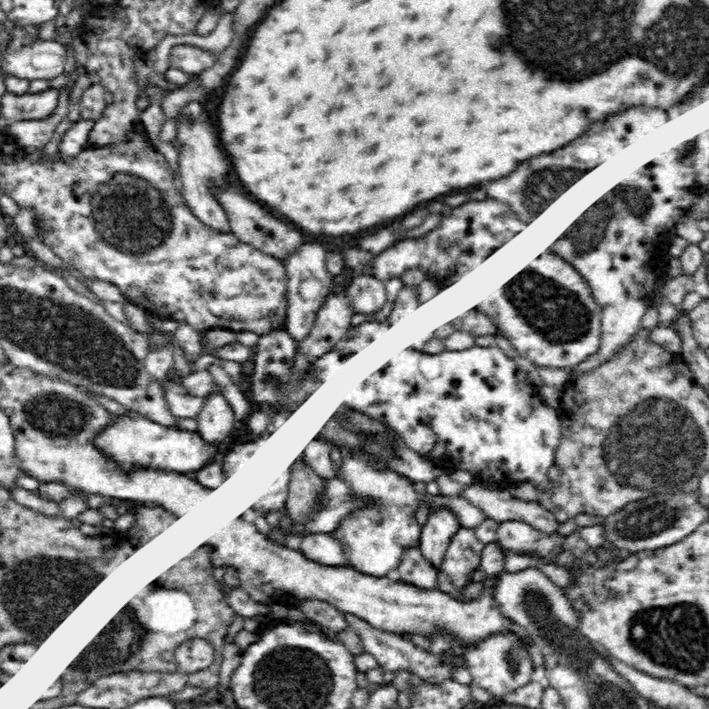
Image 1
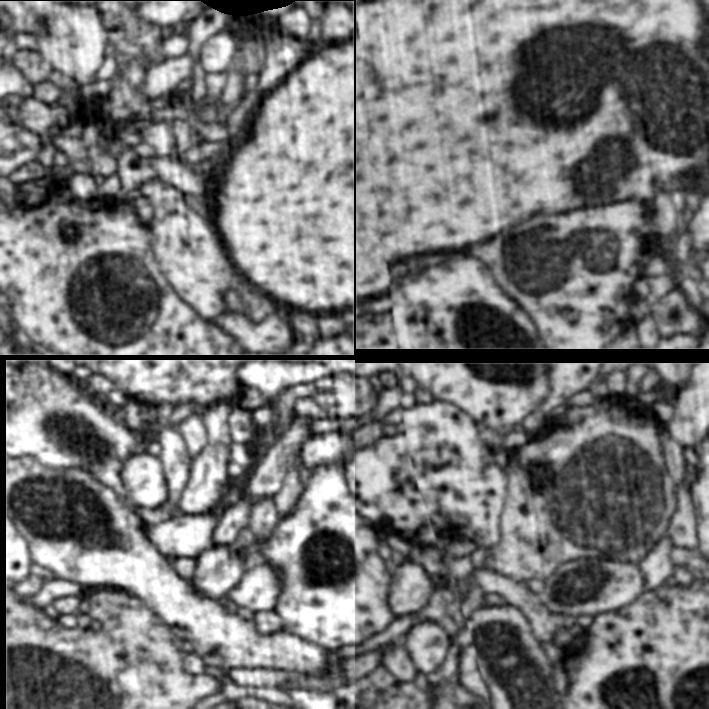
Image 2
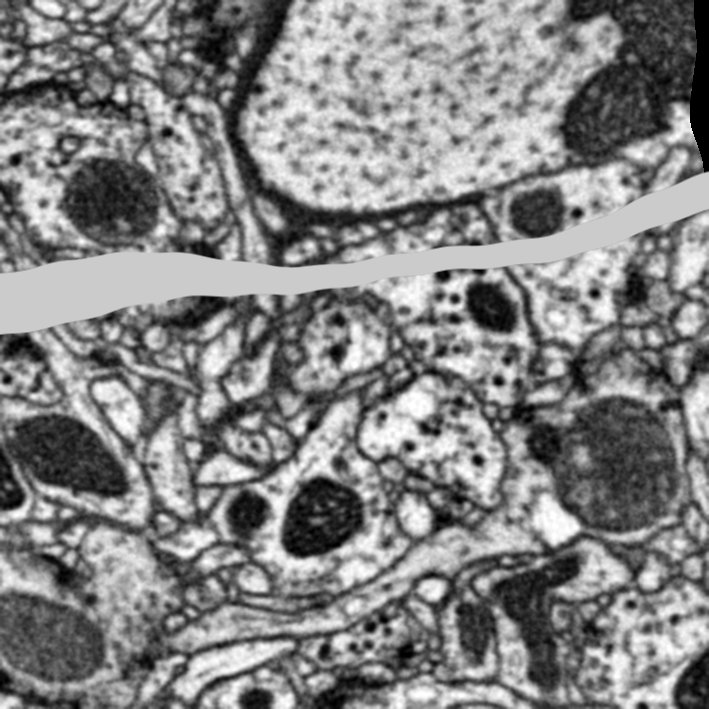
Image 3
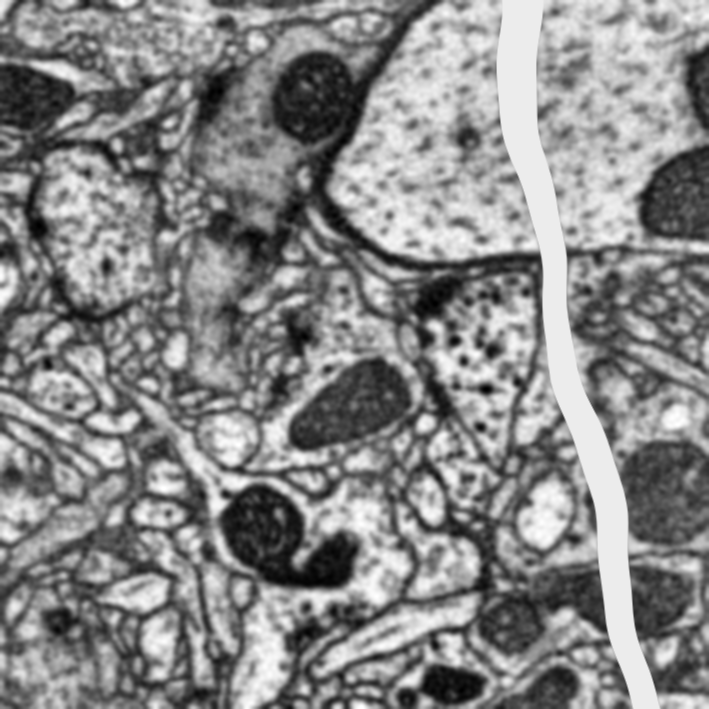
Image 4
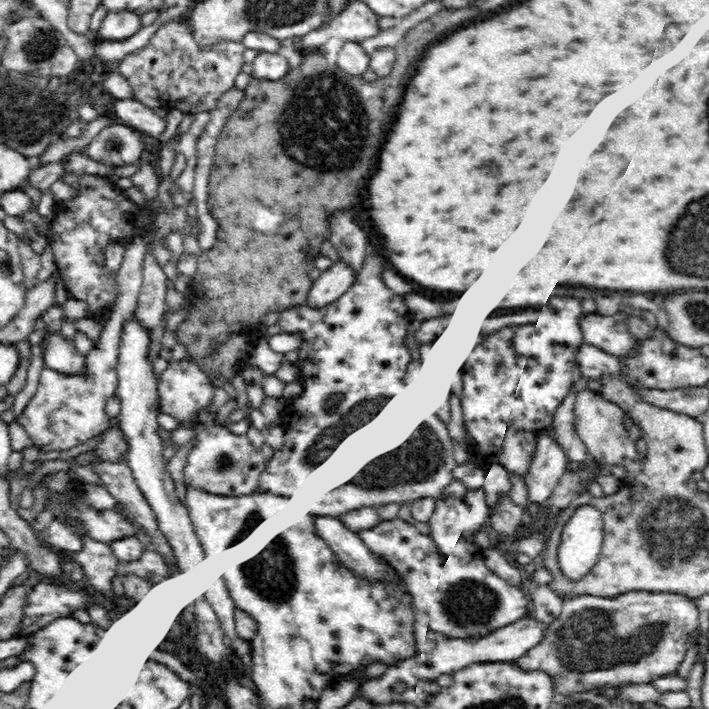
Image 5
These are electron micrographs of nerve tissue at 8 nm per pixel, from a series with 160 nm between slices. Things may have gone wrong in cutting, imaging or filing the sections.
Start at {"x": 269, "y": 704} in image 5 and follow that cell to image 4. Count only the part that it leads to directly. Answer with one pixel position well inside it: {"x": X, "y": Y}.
{"x": 313, "y": 562}

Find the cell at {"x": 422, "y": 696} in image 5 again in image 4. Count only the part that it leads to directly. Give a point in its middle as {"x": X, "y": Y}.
{"x": 384, "y": 670}

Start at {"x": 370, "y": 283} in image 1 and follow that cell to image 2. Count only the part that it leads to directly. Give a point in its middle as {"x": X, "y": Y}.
{"x": 346, "y": 397}

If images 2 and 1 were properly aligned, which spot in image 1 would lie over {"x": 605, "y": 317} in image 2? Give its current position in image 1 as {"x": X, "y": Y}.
{"x": 644, "y": 279}

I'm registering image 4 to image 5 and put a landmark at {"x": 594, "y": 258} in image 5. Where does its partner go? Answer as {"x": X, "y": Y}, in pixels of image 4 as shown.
{"x": 583, "y": 227}

